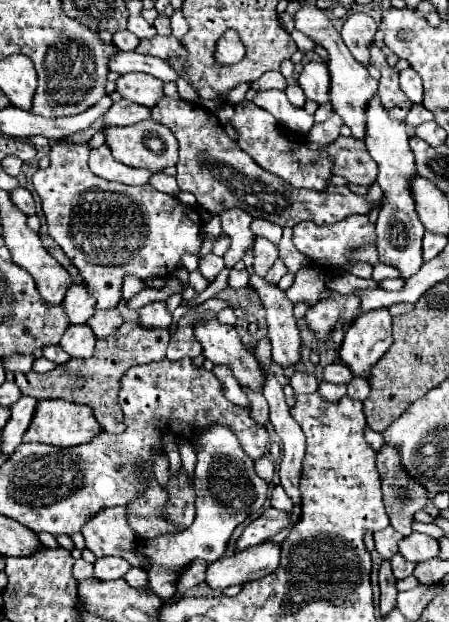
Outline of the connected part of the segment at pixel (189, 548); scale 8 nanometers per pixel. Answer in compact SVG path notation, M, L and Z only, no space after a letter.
M210 423L198 437L196 455L196 519L192 527L180 535L158 535L154 539L144 539L138 545L138 553L148 561L148 585L164 603L176 595L178 579L188 565L192 565L196 559L212 563L224 555L234 527L258 511L268 495L268 483L256 475L254 461L244 453L230 427Z

